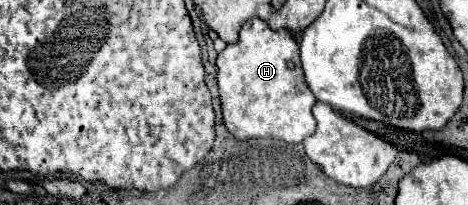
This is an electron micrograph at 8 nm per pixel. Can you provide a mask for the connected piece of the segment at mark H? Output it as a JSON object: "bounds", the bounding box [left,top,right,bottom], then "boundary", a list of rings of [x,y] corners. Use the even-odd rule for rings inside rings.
{"bounds":[217,17,317,143],"boundary":[[[253,17],[243,25],[239,41],[227,45],[217,55],[217,87],[223,123],[237,139],[271,137],[301,143],[307,135],[313,135],[315,117],[311,109],[317,99],[305,85],[297,53],[299,45],[289,29],[275,31],[267,21]]]}

